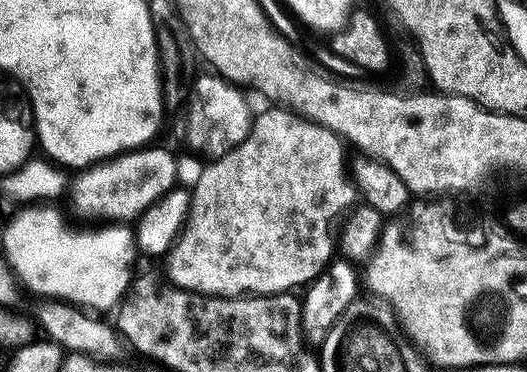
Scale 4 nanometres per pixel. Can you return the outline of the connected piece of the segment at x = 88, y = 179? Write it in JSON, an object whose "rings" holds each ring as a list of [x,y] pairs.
{"rings":[[[153,147],[127,152],[84,169],[78,175],[81,177],[71,184],[74,206],[95,216],[107,216],[105,218],[111,222],[136,221],[156,200],[173,191],[178,183],[176,158],[165,148]]]}

